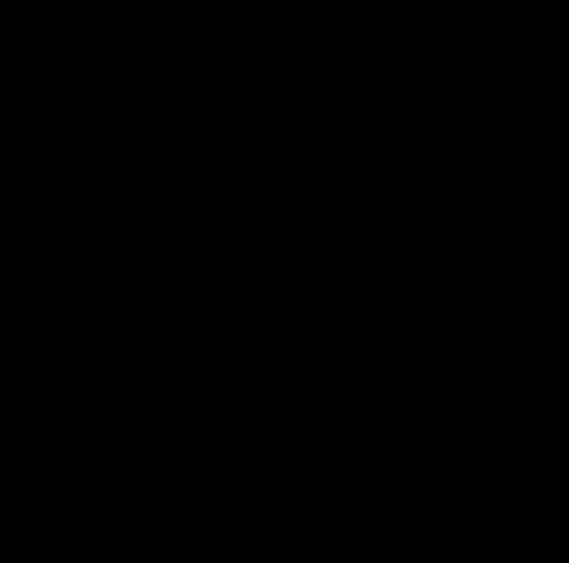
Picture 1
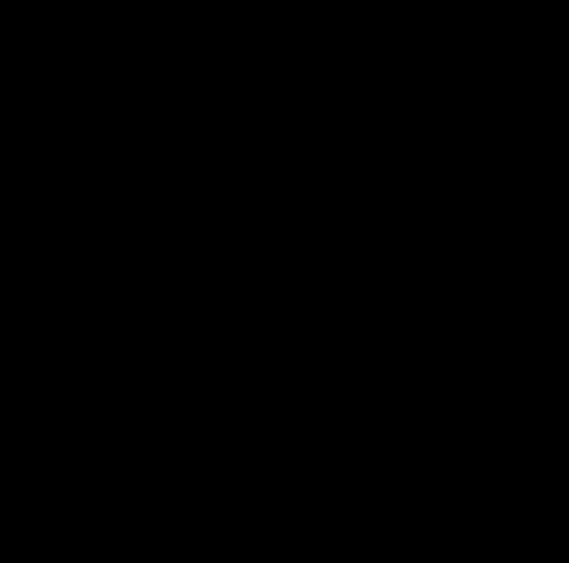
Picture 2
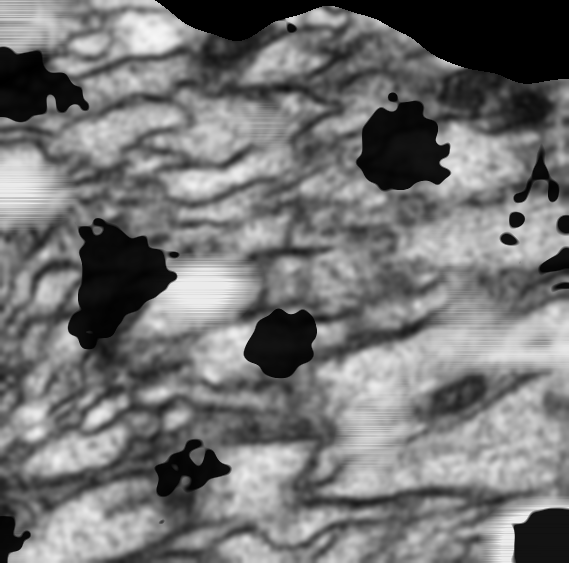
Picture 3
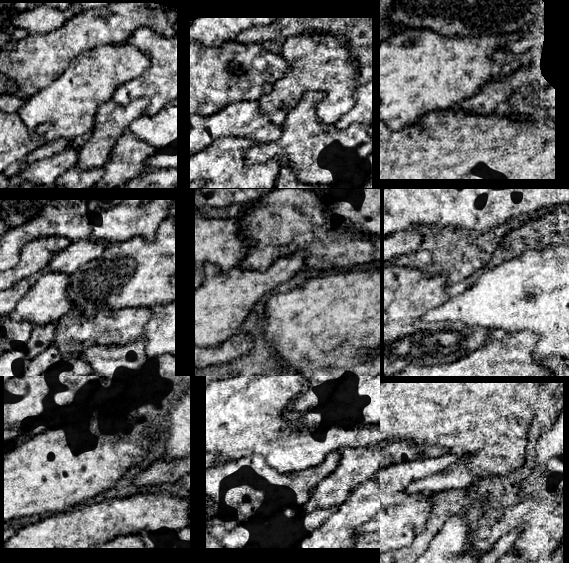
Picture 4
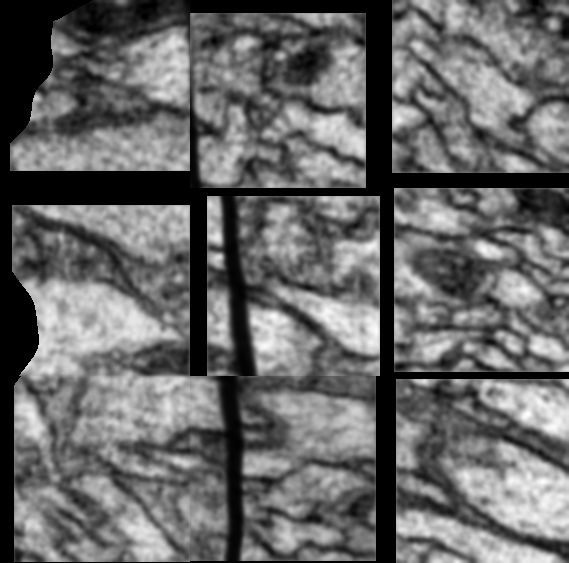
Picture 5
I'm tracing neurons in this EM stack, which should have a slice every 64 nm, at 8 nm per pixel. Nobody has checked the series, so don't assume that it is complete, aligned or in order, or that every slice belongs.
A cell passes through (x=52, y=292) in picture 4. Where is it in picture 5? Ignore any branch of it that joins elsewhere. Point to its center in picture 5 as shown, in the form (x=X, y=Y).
(x=513, y=291)

